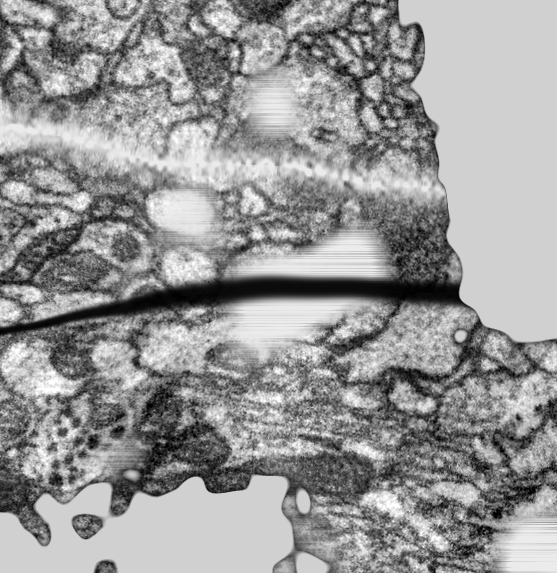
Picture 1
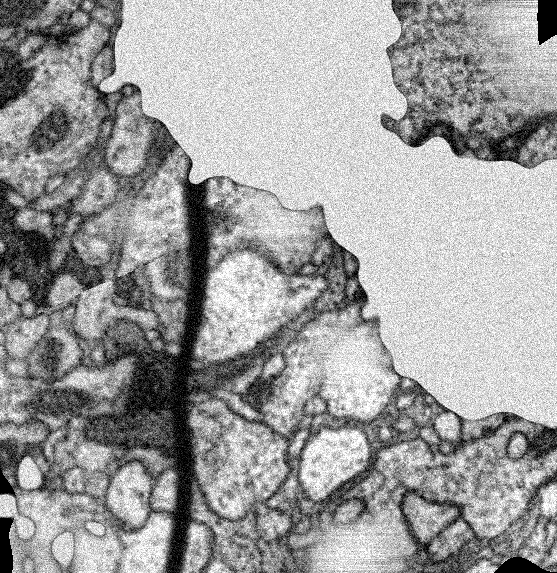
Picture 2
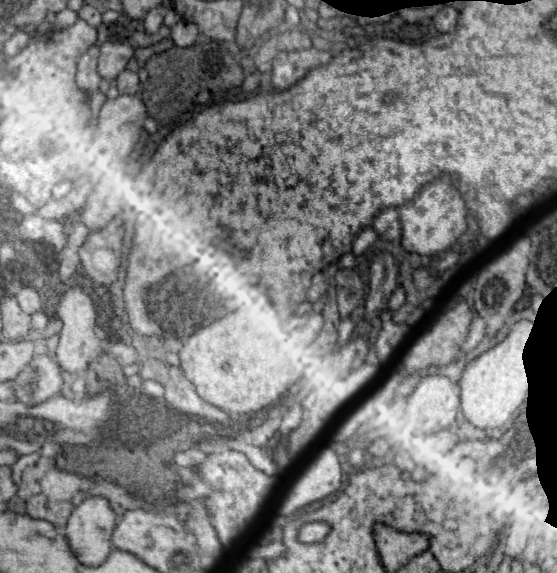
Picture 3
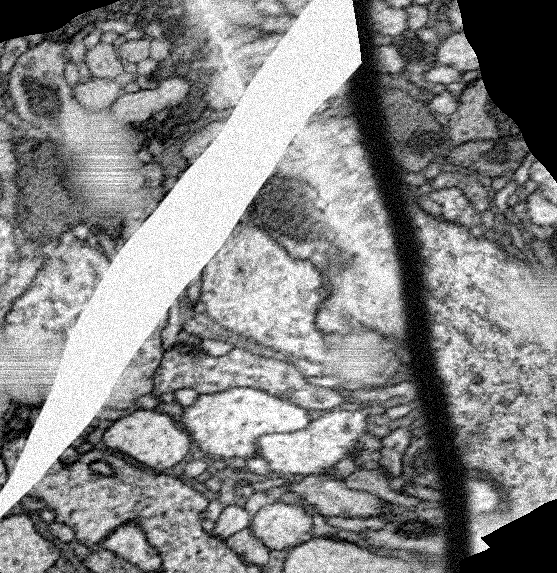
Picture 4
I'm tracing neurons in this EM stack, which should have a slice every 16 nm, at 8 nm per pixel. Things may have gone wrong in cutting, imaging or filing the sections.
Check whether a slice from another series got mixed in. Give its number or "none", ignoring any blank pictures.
1

